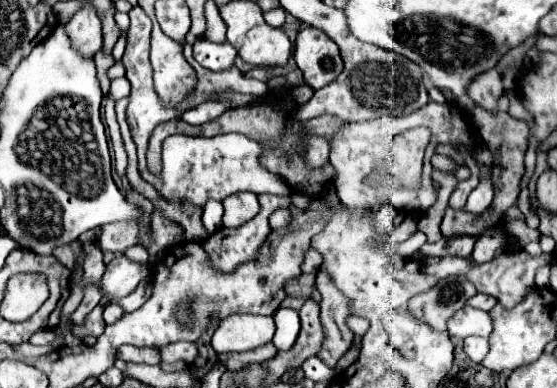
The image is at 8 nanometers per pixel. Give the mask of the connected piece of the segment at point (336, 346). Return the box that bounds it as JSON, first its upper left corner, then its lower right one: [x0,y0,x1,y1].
[317,271,353,367]

